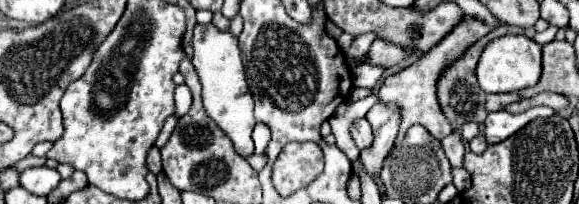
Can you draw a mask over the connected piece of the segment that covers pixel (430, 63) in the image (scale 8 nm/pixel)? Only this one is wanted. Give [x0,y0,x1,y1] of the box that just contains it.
[376,16,492,146]

